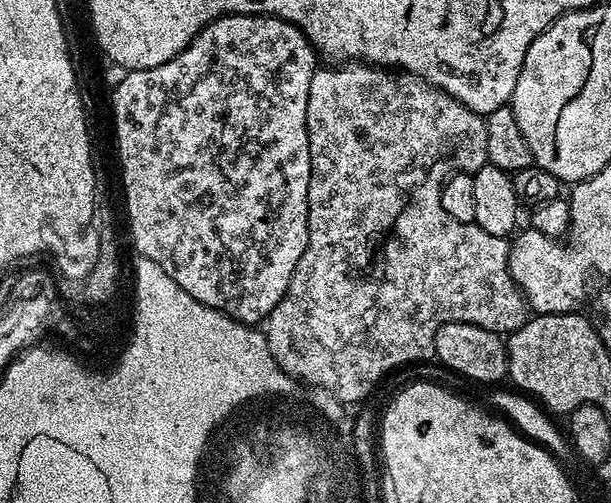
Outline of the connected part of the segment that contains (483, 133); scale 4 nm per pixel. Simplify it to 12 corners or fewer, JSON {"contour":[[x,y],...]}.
{"contour":[[400,69],[314,71],[309,240],[263,324],[367,400],[444,323],[531,317],[441,204],[487,125]]}

